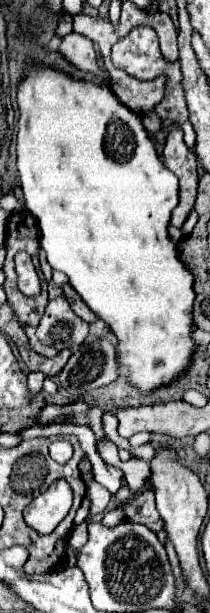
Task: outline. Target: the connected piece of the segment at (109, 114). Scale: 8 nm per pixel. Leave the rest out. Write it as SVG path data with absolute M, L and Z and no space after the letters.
M30 65L26 67L26 73L20 77L18 87L16 87L16 101L18 101L18 143L16 143L16 155L18 155L18 173L20 173L20 183L26 199L26 209L36 217L38 229L40 229L40 247L46 251L46 259L52 265L52 269L62 271L68 275L70 285L76 289L76 293L86 301L86 305L104 321L110 325L112 333L118 337L118 363L120 363L120 373L128 377L128 381L140 391L148 393L160 385L166 385L174 381L184 367L190 361L190 355L194 351L194 341L190 339L190 329L192 329L192 303L194 303L194 291L192 283L194 277L192 273L182 265L176 253L176 245L168 237L168 223L170 223L170 213L178 203L178 177L164 167L164 163L158 159L158 153L154 149L154 143L150 141L142 117L122 105L122 101L112 93L110 87L94 83L94 81L84 81L76 79L68 73L62 73L54 67L48 65Z

